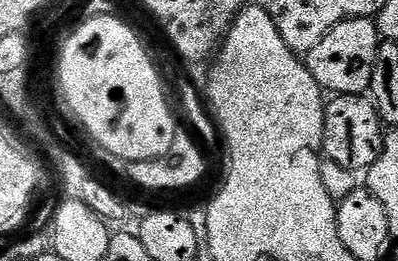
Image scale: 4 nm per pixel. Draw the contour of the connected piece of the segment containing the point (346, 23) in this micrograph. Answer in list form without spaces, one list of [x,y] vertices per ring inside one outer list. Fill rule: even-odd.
[[[375,19],[344,20],[338,26],[331,28],[306,54],[306,63],[310,74],[314,74],[316,81],[325,93],[338,96],[362,96],[372,87],[374,62],[378,58],[378,50],[382,37],[376,28]]]

